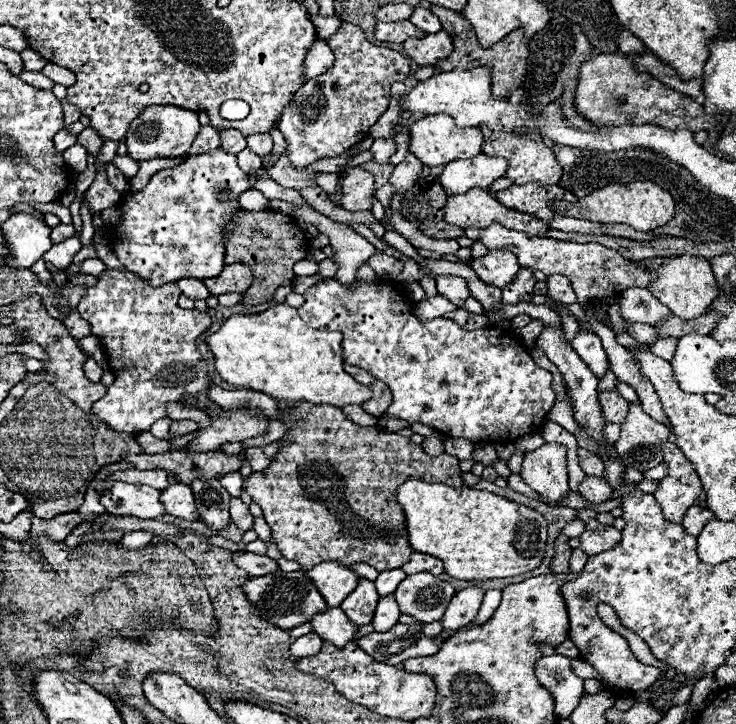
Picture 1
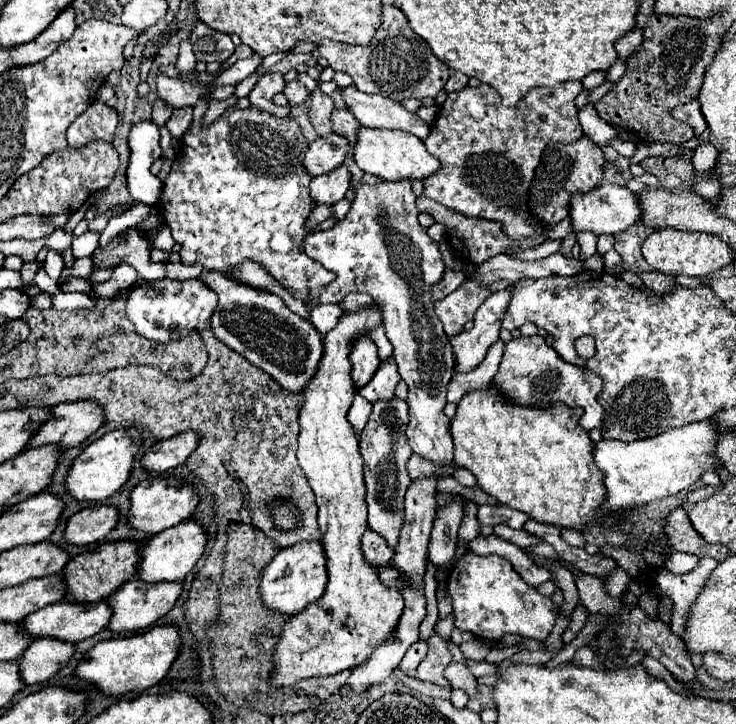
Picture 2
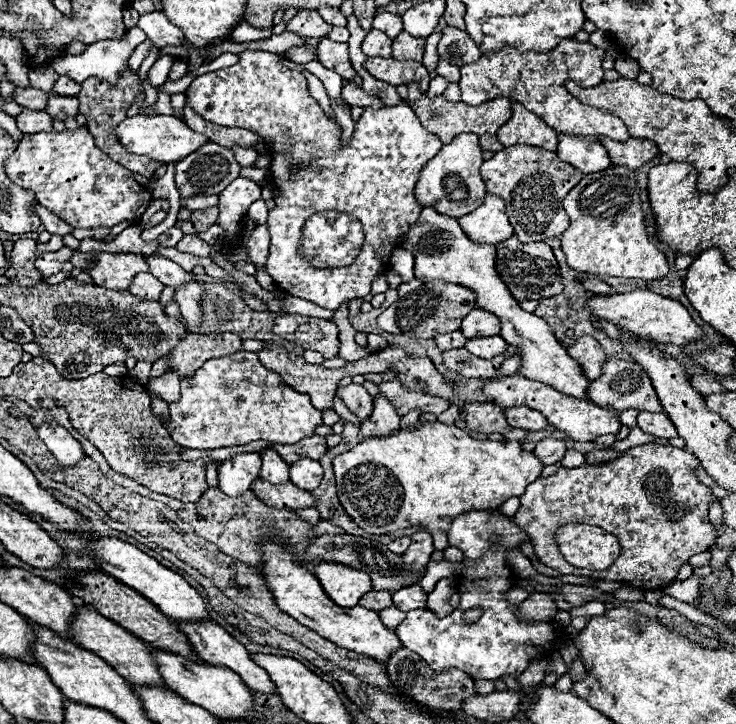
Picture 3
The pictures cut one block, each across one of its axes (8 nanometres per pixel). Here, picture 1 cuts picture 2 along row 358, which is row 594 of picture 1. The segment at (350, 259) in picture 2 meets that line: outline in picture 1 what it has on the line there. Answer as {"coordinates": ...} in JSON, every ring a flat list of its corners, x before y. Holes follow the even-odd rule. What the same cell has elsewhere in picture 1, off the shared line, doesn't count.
{"coordinates":[[426,572,406,576,394,592,400,610,418,622,440,622,454,594,456,590,448,582]]}

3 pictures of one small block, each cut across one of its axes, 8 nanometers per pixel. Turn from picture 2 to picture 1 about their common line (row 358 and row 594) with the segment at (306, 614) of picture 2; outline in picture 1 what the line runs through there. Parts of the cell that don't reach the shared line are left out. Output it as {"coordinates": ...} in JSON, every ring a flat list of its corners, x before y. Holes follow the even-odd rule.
{"coordinates":[[340,562,318,564,306,574,316,584,316,588,320,590,330,608,338,608,340,602,344,602,344,598,356,588,356,578,358,578,356,572,342,566]]}

